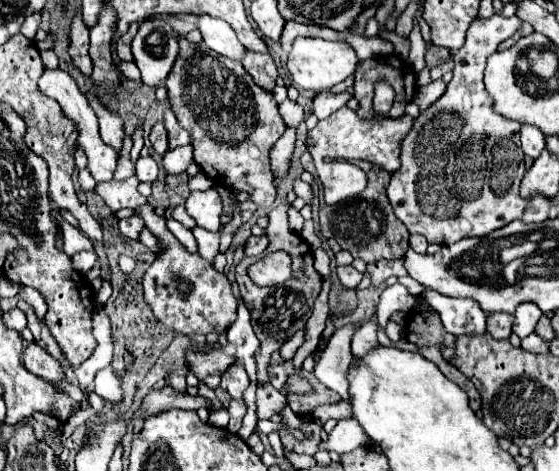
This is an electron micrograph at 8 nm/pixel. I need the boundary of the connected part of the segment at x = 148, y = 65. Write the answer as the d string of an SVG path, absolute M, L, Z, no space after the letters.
M149 18L139 26L139 32L131 42L131 52L141 70L141 82L155 88L165 84L177 58L179 44L173 36L173 28L165 20Z

